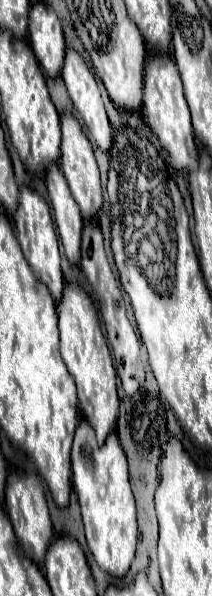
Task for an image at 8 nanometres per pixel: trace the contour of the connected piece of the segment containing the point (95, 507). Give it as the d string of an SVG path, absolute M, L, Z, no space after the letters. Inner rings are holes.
M80 417L72 447L72 485L80 501L86 541L96 563L112 577L124 577L134 561L138 543L136 501L130 487L130 471L122 443L112 431L104 445L98 445L92 425ZM82 449L90 449L90 461L82 457Z

